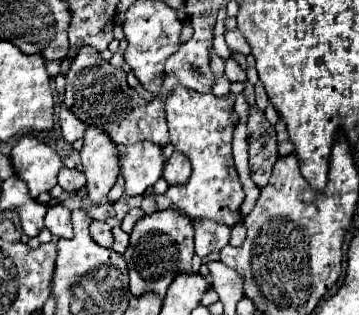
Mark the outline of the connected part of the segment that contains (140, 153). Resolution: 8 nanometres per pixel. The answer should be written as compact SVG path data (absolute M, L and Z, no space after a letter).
M136 142L126 146L118 156L120 174L124 178L124 194L138 196L152 188L164 170L162 148L152 142Z

